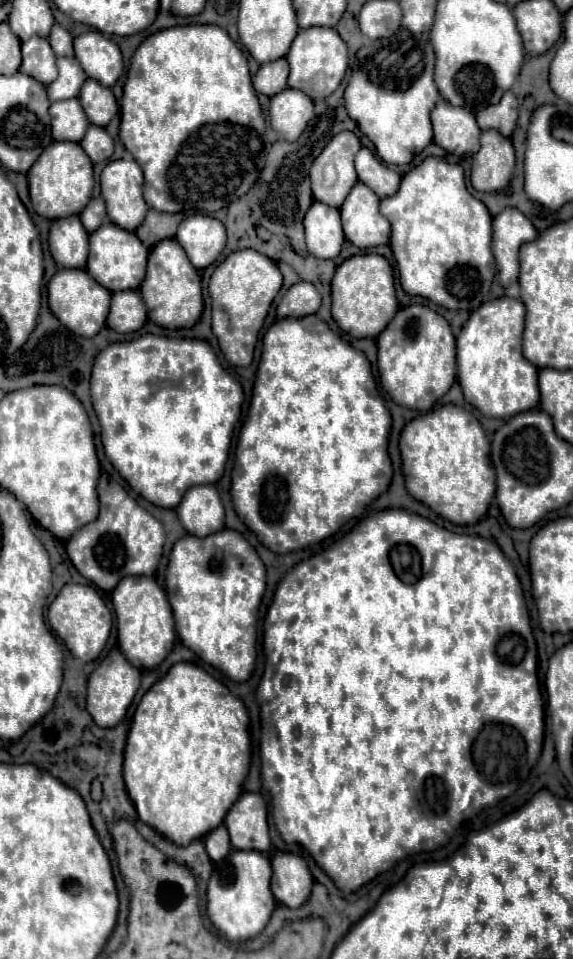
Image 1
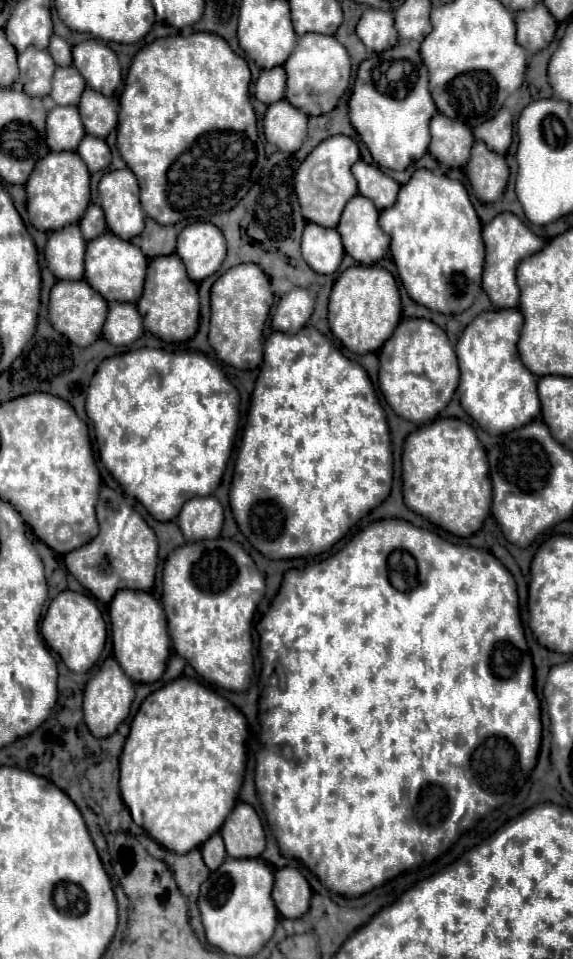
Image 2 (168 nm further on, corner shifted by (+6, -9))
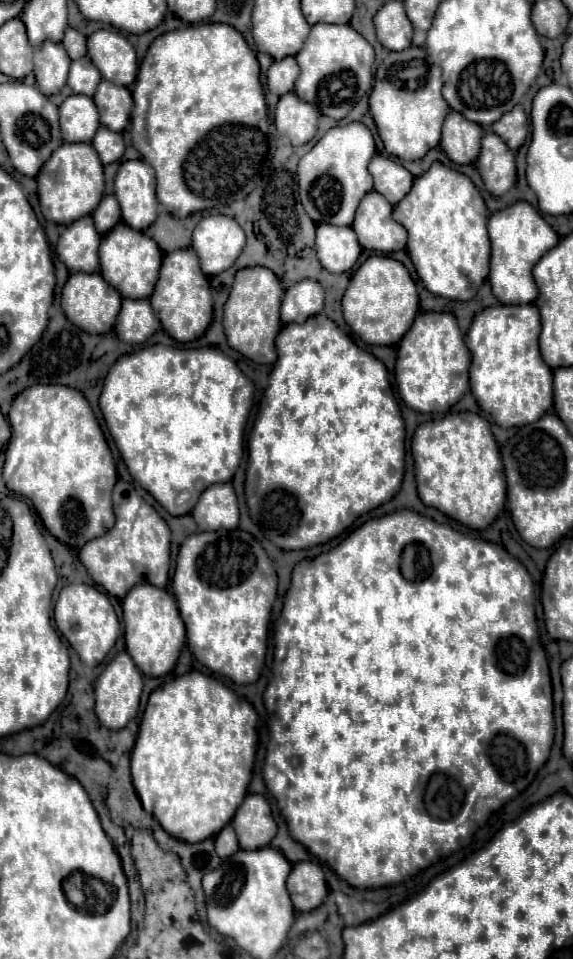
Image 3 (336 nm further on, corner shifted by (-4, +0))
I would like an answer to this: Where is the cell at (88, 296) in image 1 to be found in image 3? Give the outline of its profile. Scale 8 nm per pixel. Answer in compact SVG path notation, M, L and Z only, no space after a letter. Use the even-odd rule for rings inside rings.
M71 273L61 293L61 307L67 319L85 333L109 333L121 309L121 295L99 273Z

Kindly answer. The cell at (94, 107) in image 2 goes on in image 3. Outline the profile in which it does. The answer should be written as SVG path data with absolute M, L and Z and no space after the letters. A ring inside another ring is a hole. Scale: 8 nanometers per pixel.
M103 79L99 83L99 89L93 95L93 99L99 109L101 125L105 125L111 131L123 131L129 121L131 107L133 107L131 91L127 87L119 87L119 85Z

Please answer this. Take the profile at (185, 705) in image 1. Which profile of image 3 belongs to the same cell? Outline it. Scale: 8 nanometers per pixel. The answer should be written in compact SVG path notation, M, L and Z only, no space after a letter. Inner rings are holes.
M189 671L157 687L149 695L131 753L131 777L143 809L175 839L199 843L215 837L247 795L255 727L253 705L209 675Z

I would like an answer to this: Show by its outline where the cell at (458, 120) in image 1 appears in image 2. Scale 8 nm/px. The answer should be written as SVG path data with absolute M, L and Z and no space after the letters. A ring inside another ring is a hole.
M443 114L431 118L429 154L445 168L463 168L469 162L473 132L463 122L453 122Z

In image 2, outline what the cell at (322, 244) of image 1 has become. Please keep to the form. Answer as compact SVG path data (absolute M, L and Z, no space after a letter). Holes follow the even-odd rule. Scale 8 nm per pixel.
M313 222L305 226L301 252L303 252L305 262L317 274L333 274L345 256L341 236L337 234L337 230L323 228Z

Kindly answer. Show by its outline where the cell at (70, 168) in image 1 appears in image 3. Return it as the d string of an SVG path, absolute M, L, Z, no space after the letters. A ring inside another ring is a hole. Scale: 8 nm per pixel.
M63 143L59 149L55 149L51 159L39 171L37 183L39 183L39 205L43 217L59 225L69 225L79 217L93 213L93 209L101 201L105 187L103 165L91 143L87 145Z

